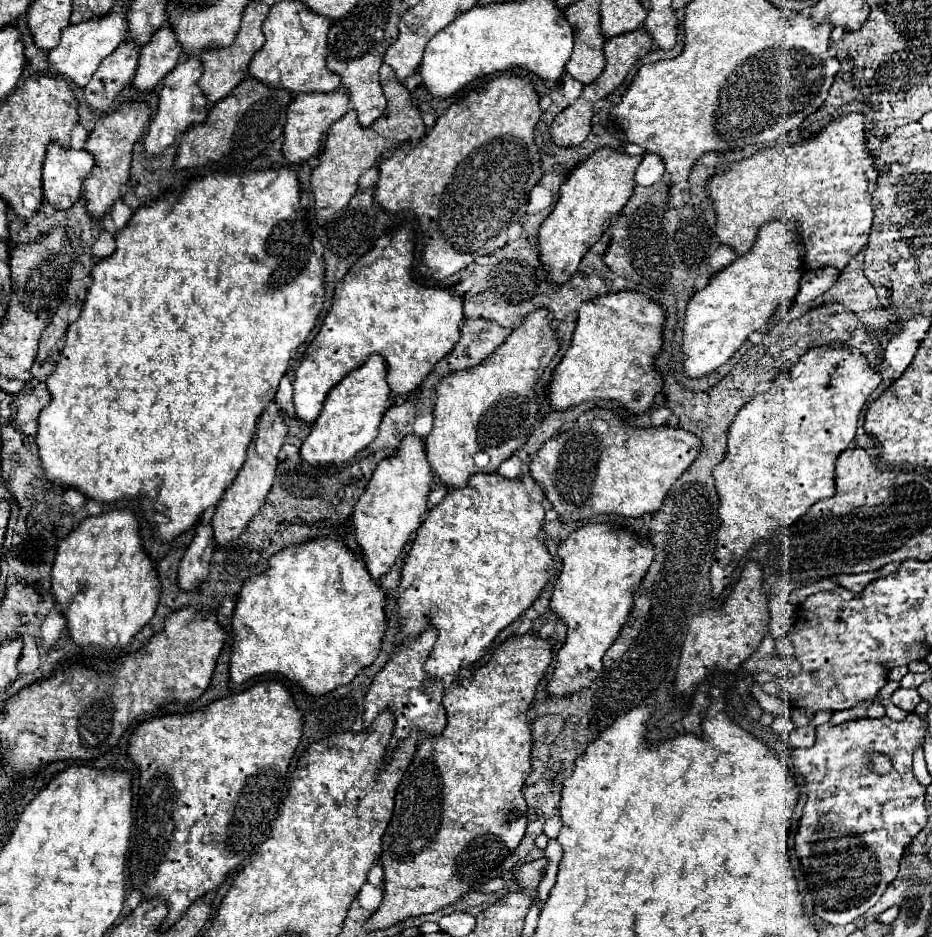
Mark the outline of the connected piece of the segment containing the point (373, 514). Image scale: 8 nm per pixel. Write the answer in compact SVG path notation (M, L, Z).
M414 433L402 439L398 451L392 457L382 459L376 465L372 479L352 513L356 539L364 551L366 567L374 579L380 579L384 573L390 571L390 567L402 553L410 533L414 533L420 527L422 517L428 511L426 503L432 481L434 475L426 461L424 441Z

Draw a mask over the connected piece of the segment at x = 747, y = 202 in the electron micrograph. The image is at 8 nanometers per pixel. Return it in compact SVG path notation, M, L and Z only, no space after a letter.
M842 115L806 143L792 143L782 149L762 149L748 159L734 161L708 181L708 195L718 213L718 241L744 255L752 247L752 237L756 237L760 225L770 219L794 219L804 239L806 267L832 265L844 269L868 243L874 217L870 191L878 171L866 147L864 115Z

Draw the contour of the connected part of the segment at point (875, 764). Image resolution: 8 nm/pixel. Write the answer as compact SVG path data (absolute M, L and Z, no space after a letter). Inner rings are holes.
M874 753L870 767L872 767L874 771L878 771L878 773L888 773L888 771L892 769L892 763L890 763L884 755L876 755L876 753Z

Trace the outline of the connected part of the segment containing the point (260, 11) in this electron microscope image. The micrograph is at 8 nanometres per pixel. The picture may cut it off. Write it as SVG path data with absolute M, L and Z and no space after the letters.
M250 1L248 7L244 9L244 17L242 17L242 27L234 39L234 43L230 47L224 49L204 49L200 53L200 61L204 65L204 75L200 79L200 87L204 91L204 95L208 97L210 103L216 103L218 99L224 99L246 75L248 75L248 65L250 59L254 57L256 51L262 49L264 45L264 33L262 33L262 23L268 15L270 7L266 3L258 3L258 1Z

